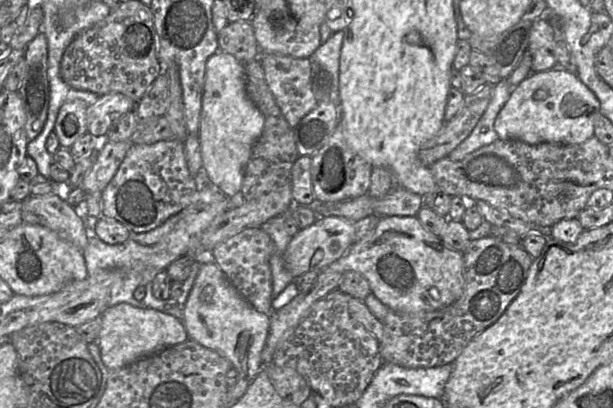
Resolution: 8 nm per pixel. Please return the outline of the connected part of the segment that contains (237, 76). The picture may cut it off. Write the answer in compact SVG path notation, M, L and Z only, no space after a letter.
M218 50L206 62L198 137L203 168L211 182L229 197L241 190L252 147L264 124L264 115L247 94L244 64Z

